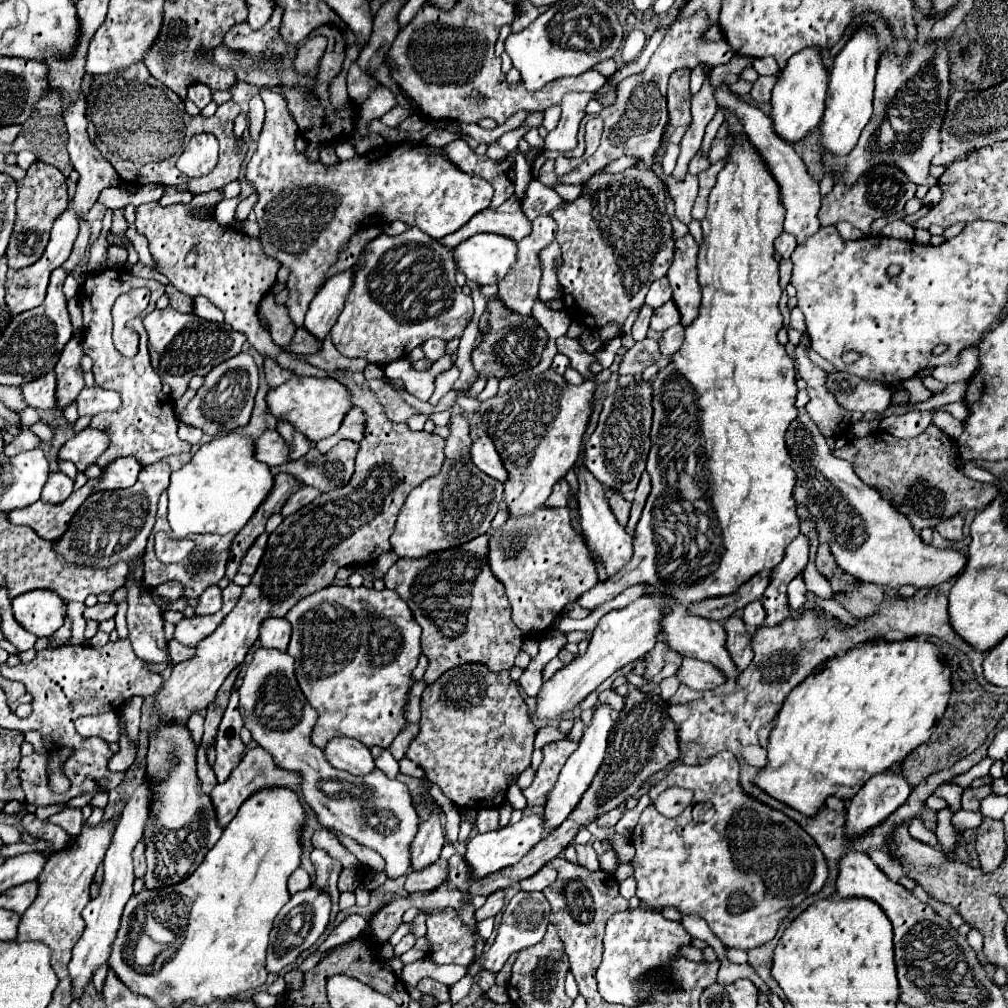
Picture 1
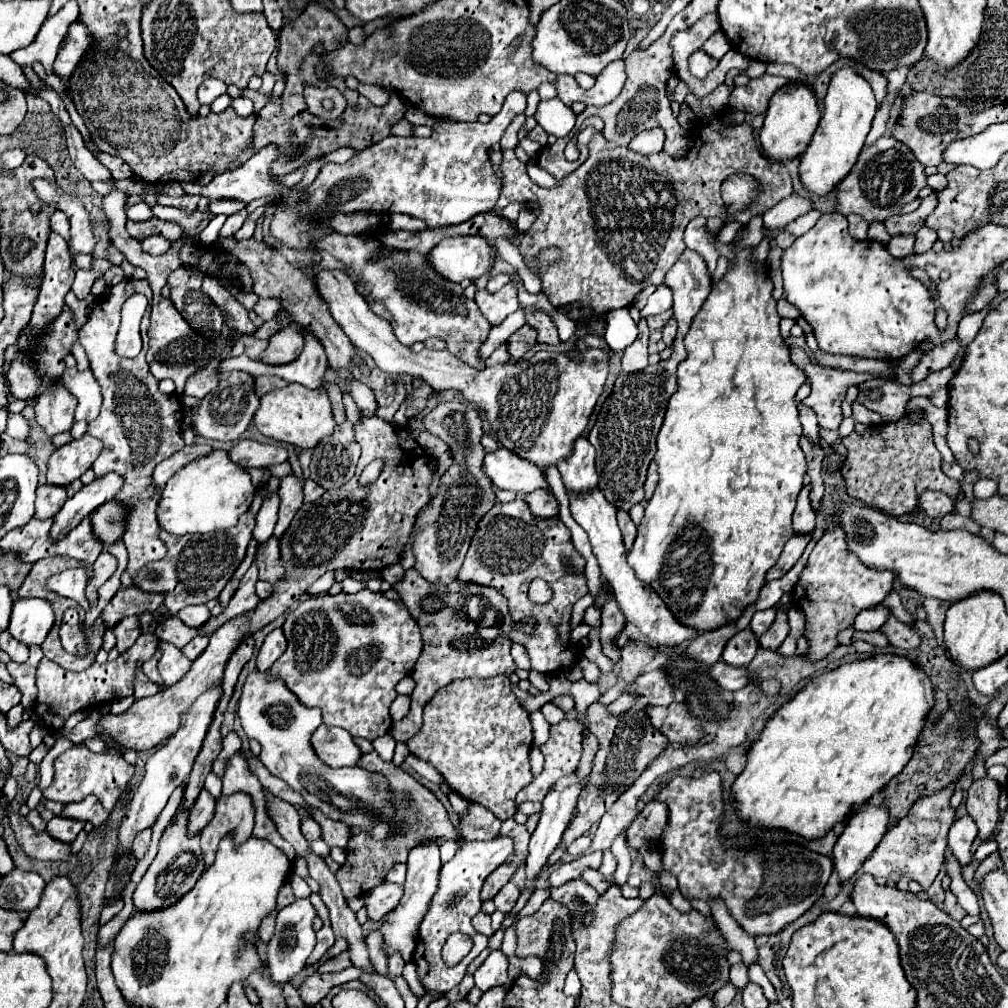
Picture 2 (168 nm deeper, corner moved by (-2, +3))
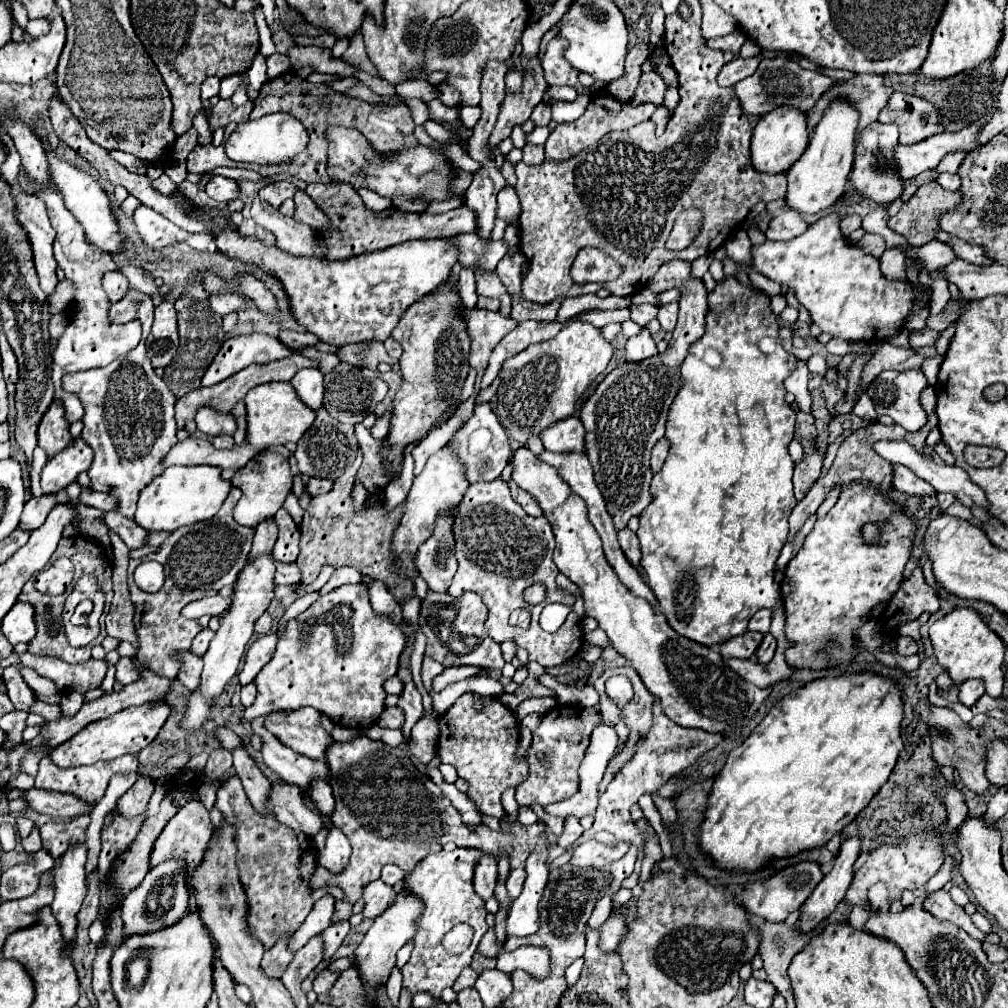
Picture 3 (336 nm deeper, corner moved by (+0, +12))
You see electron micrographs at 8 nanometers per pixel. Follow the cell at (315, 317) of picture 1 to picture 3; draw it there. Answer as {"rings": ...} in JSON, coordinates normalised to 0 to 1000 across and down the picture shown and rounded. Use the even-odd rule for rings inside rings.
{"rings":[[[314,365],[295,367],[289,379],[303,401],[307,401],[311,407],[316,407],[320,403],[322,383],[320,383],[320,371]]]}

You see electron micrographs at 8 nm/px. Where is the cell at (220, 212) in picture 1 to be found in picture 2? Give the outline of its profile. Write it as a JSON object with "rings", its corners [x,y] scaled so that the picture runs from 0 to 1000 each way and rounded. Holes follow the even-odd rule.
{"rings":[[[215,213],[213,214],[205,225],[198,232],[198,239],[200,243],[208,244],[217,235],[217,229],[223,221],[225,214]]]}

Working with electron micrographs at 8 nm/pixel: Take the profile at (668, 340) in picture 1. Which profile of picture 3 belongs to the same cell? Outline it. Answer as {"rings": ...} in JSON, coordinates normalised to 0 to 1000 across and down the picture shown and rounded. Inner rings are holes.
{"rings":[[[666,300],[666,302],[660,302],[660,304],[654,304],[654,313],[652,313],[656,325],[660,329],[668,329],[670,321],[672,321],[672,300]]]}

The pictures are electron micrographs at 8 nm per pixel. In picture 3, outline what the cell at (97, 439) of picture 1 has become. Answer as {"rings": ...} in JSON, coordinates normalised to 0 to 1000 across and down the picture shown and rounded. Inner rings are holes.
{"rings":[[[74,435],[64,446],[47,456],[41,468],[41,484],[45,490],[53,490],[76,476],[76,470],[88,466],[92,456],[92,444],[82,437]]]}

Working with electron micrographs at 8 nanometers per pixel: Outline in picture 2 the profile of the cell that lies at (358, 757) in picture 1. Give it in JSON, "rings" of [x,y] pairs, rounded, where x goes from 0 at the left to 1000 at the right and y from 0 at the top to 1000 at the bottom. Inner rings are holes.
{"rings":[[[316,719],[316,723],[309,729],[309,741],[314,751],[326,761],[352,761],[358,745],[350,737],[350,731],[336,721]]]}

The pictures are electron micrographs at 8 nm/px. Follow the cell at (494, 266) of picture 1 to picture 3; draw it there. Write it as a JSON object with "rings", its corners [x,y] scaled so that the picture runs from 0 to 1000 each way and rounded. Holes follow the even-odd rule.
{"rings":[[[215,230],[211,234],[215,240],[215,246],[223,250],[229,256],[237,256],[241,260],[253,260],[263,270],[269,270],[275,274],[283,286],[283,290],[289,296],[291,313],[311,331],[316,333],[316,337],[330,341],[330,343],[342,343],[342,341],[356,341],[362,337],[384,337],[388,327],[394,323],[394,317],[402,306],[406,306],[410,300],[414,300],[418,294],[426,292],[434,284],[438,284],[447,268],[449,262],[455,258],[455,248],[449,244],[449,238],[445,236],[426,236],[426,238],[410,238],[402,240],[378,250],[368,250],[362,254],[352,254],[352,258],[295,258],[295,254],[283,254],[273,244],[261,244],[251,234],[239,234],[237,230]]]}

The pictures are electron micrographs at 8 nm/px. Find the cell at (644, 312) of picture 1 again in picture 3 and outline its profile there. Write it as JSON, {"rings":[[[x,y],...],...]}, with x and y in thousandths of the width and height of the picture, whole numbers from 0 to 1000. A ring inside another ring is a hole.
{"rings":[[[638,325],[632,333],[622,337],[622,343],[620,343],[622,359],[636,359],[636,357],[646,355],[650,351],[652,351],[652,343],[650,343],[642,325]]]}

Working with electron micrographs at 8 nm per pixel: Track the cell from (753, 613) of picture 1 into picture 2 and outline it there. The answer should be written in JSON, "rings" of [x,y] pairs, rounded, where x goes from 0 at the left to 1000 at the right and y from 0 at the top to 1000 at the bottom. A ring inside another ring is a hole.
{"rings":[[[769,602],[759,604],[759,606],[749,606],[743,622],[745,622],[745,626],[753,632],[753,630],[757,630],[757,628],[763,624],[765,616],[769,616]]]}

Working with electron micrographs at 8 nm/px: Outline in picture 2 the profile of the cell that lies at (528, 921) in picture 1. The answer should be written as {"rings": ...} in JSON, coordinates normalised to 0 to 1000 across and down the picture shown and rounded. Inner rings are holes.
{"rings":[[[489,943],[471,963],[471,979],[477,983],[485,983],[489,979],[507,979],[507,973],[503,971],[503,949],[497,943]]]}

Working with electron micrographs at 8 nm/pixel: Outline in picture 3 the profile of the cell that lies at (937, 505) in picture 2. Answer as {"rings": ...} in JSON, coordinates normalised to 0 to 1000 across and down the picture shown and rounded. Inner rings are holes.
{"rings":[[[888,462],[886,466],[886,482],[892,488],[904,490],[904,492],[926,492],[928,484],[924,480],[920,480],[918,476],[914,476],[910,470],[906,470],[900,462]]]}

